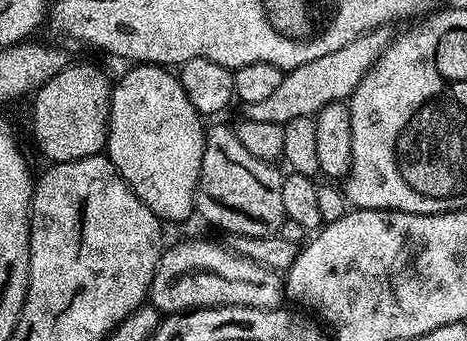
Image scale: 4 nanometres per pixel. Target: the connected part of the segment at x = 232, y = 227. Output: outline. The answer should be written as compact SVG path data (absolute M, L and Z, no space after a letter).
M215 125L206 130L199 185L195 188L195 207L211 225L224 229L227 235L240 237L273 237L285 220L281 203L284 170L278 164L249 155L237 140L234 128Z

